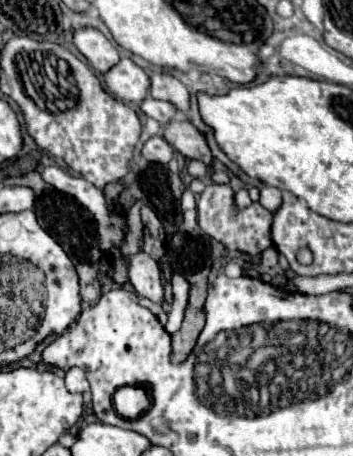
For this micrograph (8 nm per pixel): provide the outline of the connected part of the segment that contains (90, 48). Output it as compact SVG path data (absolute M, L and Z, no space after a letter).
M78 29L74 33L74 43L78 51L90 61L90 65L100 73L110 71L120 61L118 49L98 29Z

